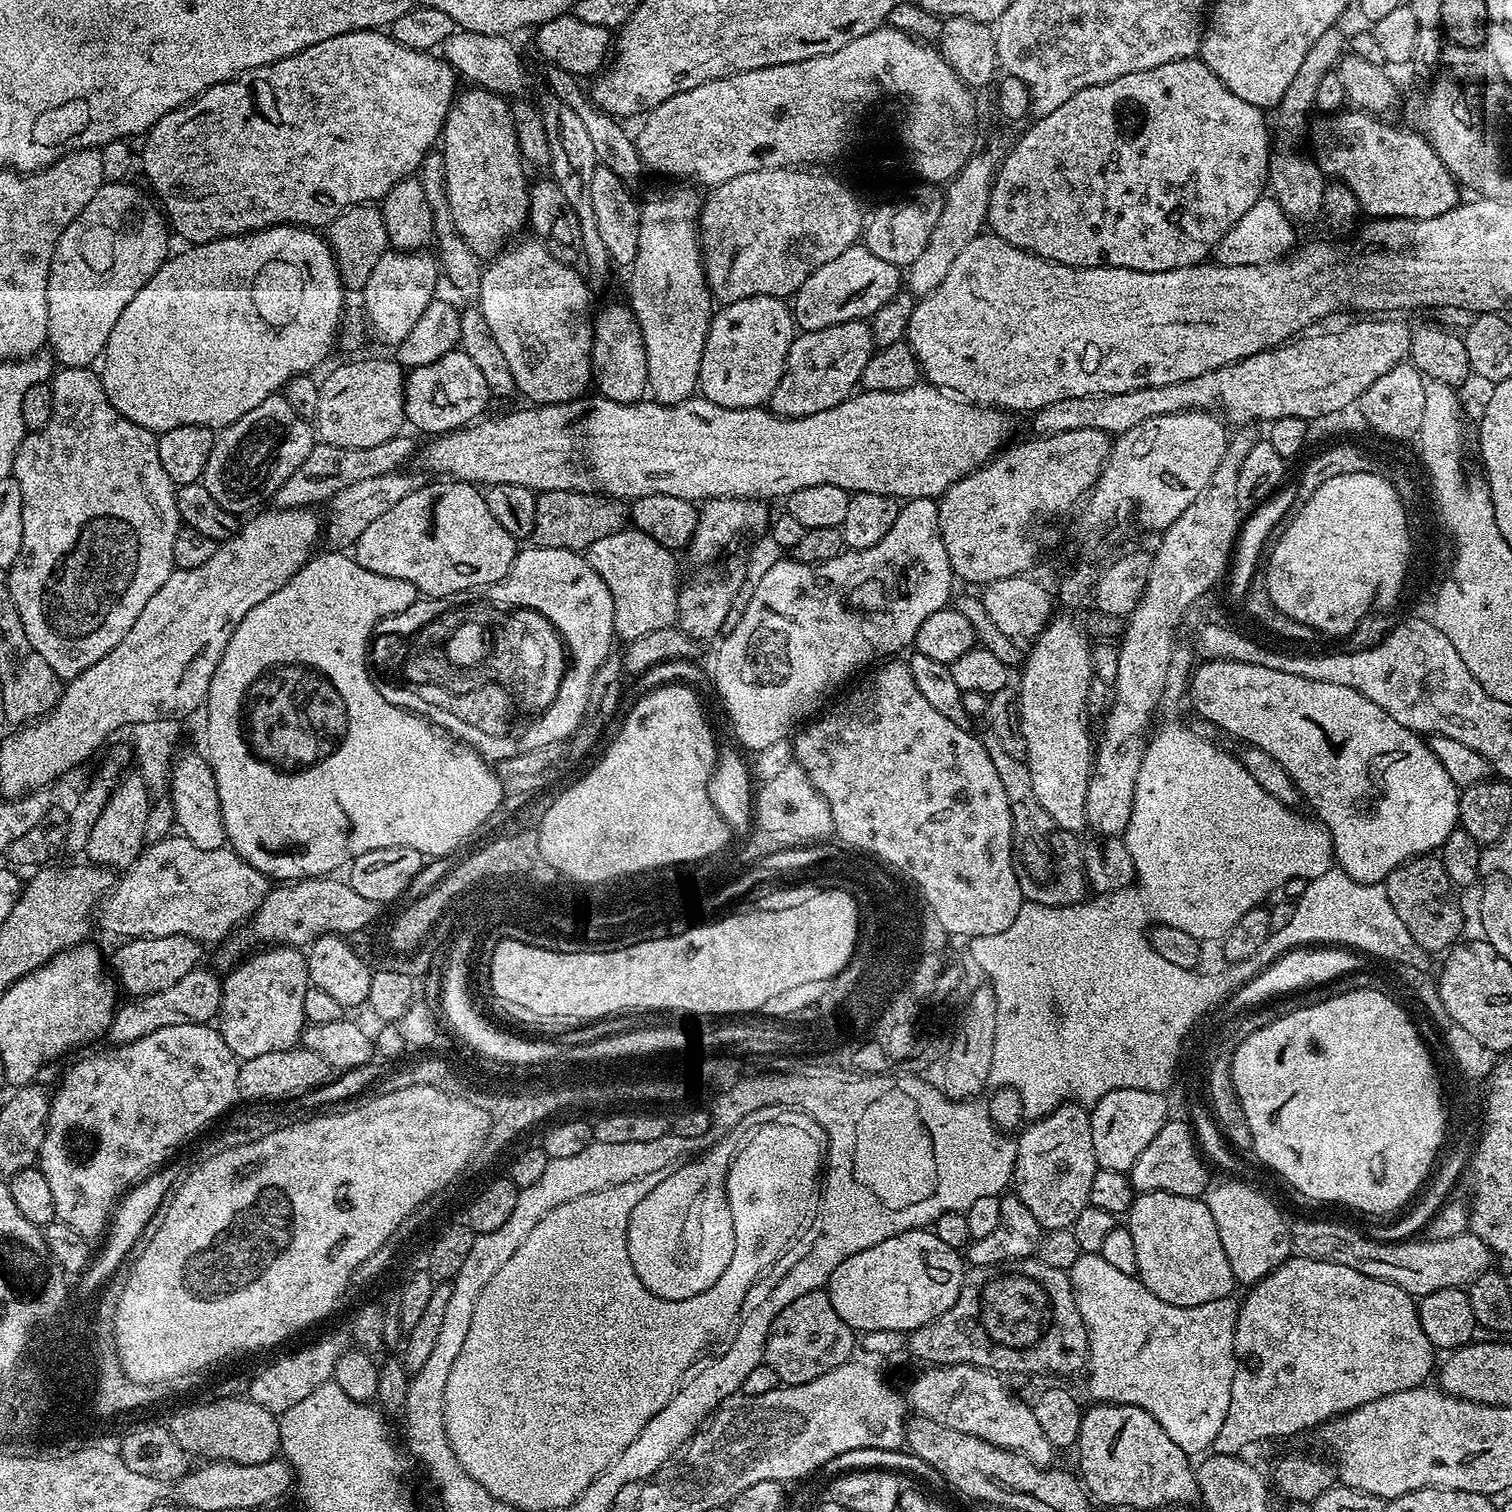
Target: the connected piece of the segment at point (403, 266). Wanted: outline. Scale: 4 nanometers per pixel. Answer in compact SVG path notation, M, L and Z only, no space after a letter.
M389 250L378 258L378 266L370 270L370 278L366 278L366 286L362 289L362 307L366 313L367 326L370 329L371 339L380 344L397 346L413 329L418 318L422 317L426 306L431 304L436 292L436 279L441 279L440 266L437 257L428 250Z

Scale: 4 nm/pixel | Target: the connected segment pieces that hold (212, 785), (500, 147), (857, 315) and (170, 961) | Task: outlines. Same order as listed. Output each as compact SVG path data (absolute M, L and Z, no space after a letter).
M186 752L171 765L168 779L168 798L175 812L175 825L181 835L202 850L214 850L225 845L227 828L221 820L221 806L218 802L217 783L212 768L201 754Z
M485 88L465 89L448 109L444 123L444 186L457 233L473 254L492 258L509 243L508 236L519 237L528 224L530 180L524 177L526 168L516 137L517 119L513 109L508 109L509 101Z
M863 243L852 244L838 258L818 266L794 293L794 324L800 332L822 330L851 320L867 321L879 308L886 306L902 288L902 272L897 265L882 262L870 254Z
M146 937L129 939L120 945L122 945L121 948L110 956L110 964L114 969L114 976L119 987L123 991L125 988L130 994L129 997L132 998L149 996L166 990L170 986L174 986L174 982L186 978L186 974L190 974L202 964L202 960L200 960L202 944L192 937Z

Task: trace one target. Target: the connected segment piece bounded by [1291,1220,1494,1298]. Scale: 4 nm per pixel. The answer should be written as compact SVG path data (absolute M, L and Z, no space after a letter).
M1300 1220L1291 1225L1292 1246L1299 1255L1334 1262L1338 1266L1350 1266L1350 1270L1358 1270L1358 1274L1378 1278L1406 1290L1413 1298L1434 1294L1434 1290L1466 1286L1475 1276L1493 1267L1494 1253L1471 1234L1441 1240L1416 1239L1375 1240L1371 1235L1363 1236L1332 1220Z

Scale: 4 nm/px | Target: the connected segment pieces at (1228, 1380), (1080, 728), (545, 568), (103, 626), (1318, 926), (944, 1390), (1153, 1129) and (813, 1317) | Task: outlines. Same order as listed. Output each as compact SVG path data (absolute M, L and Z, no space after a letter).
M1081 1252L1070 1270L1074 1302L1088 1331L1088 1392L1101 1404L1129 1404L1146 1410L1170 1434L1180 1449L1189 1454L1204 1454L1211 1449L1226 1410L1230 1410L1230 1386L1234 1382L1234 1330L1239 1301L1224 1297L1198 1307L1174 1306L1162 1302L1136 1276L1122 1274L1098 1252Z
M1057 615L1055 619L1041 630L1040 635L1031 641L1030 647L1032 649L1026 652L1026 659L1022 664L1024 673L1020 676L1020 688L1018 687L1018 695L1020 697L1020 729L1026 738L1026 750L1028 751L1026 763L1030 770L1030 783L1034 786L1034 798L1042 806L1045 813L1050 814L1052 823L1057 828L1060 828L1062 831L1080 834L1088 828L1086 790L1094 771L1094 740L1092 744L1092 736L1088 733L1088 695L1092 692L1092 652L1088 649L1088 640L1084 637L1084 632L1080 629L1079 622L1072 616L1059 616Z
M535 546L524 547L517 551L508 573L497 584L488 585L486 595L496 604L509 604L509 609L528 609L544 615L556 627L556 632L564 641L567 654L576 655L576 668L567 668L558 688L557 697L554 698L551 705L553 709L551 736L557 742L564 742L584 723L588 714L594 674L598 674L602 662L609 659L611 652L608 651L611 650L612 640L614 641L616 636L614 630L614 598L610 594L610 590L606 590L606 582L602 582L602 578L598 578L596 571L589 566L587 559L581 553Z
M61 367L50 381L54 406L50 414L50 422L36 432L28 432L18 446L12 463L11 479L18 482L18 490L22 490L22 550L18 550L18 558L12 568L7 569L6 583L10 590L10 598L14 598L14 606L18 610L18 618L22 618L22 626L26 630L26 638L30 638L30 646L46 658L46 666L60 676L61 681L73 680L78 674L90 670L98 658L106 658L126 633L130 626L138 622L138 614L146 607L146 602L162 590L166 578L174 571L174 538L180 529L180 515L176 505L177 485L172 483L170 474L162 470L162 462L158 458L157 433L149 428L130 422L106 398L106 390L102 386L99 375L91 367Z
M1338 866L1309 881L1304 894L1294 902L1293 918L1279 932L1270 933L1260 949L1252 954L1253 969L1264 971L1280 956L1305 946L1341 946L1410 966L1416 971L1429 973L1433 955L1418 946L1394 911L1383 883L1362 884L1351 879Z
M942 1364L939 1366L928 1366L923 1369L912 1380L908 1392L906 1388L906 1400L912 1404L919 1415L930 1418L934 1422L941 1423L943 1427L961 1431L963 1434L973 1435L975 1438L984 1439L995 1447L1004 1448L1007 1451L1020 1452L1030 1462L1038 1465L1048 1466L1053 1462L1054 1449L1050 1438L1042 1434L1042 1426L1038 1426L1038 1418L1034 1418L1031 1403L1019 1400L1006 1385L1001 1377L995 1372L990 1372L976 1367L974 1364Z
M1114 1090L1091 1105L1089 1124L1093 1135L1096 1167L1131 1173L1134 1162L1138 1162L1138 1154L1142 1154L1146 1146L1150 1146L1150 1141L1170 1118L1167 1098L1169 1097L1165 1093Z
M817 1290L794 1298L776 1315L768 1331L764 1347L764 1363L774 1370L779 1383L805 1384L853 1359L858 1336L851 1324L838 1318L838 1310L830 1302L827 1291Z

